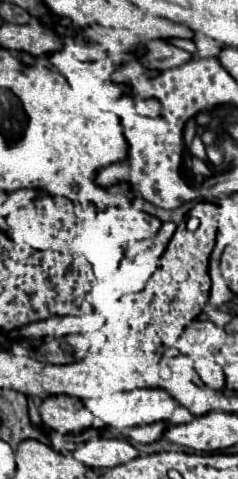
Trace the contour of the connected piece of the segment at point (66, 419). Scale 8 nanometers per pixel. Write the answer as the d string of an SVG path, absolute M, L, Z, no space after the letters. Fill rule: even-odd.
M69 395L45 397L39 405L39 413L43 423L57 433L79 433L91 427L93 421L81 399Z

